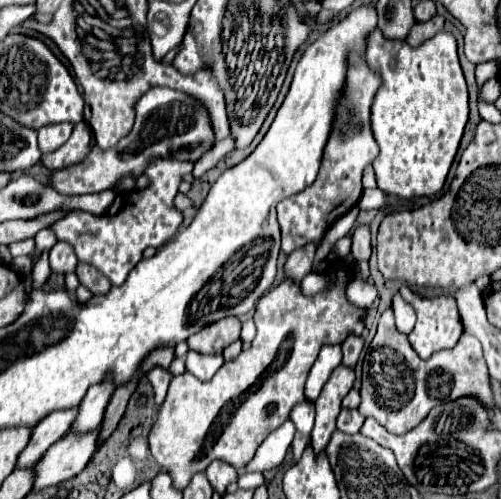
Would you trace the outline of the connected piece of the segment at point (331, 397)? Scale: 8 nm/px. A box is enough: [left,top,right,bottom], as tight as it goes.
[311,365,355,455]

